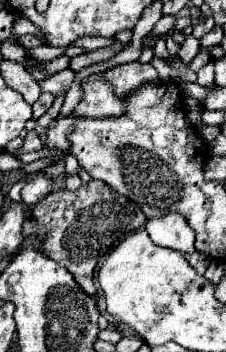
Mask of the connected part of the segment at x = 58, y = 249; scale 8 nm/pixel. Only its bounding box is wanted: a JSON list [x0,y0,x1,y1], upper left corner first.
[33,181,147,295]

